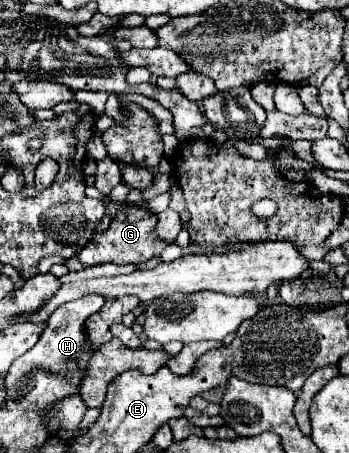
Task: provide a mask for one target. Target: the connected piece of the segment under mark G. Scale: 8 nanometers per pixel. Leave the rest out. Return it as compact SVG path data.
M122 203L112 217L106 231L100 231L90 239L90 243L82 249L78 255L78 261L84 267L102 265L102 263L116 263L116 265L128 265L128 263L144 263L154 255L160 255L166 247L164 241L160 241L154 233L156 227L156 215L148 211L146 207L140 207L136 203Z

